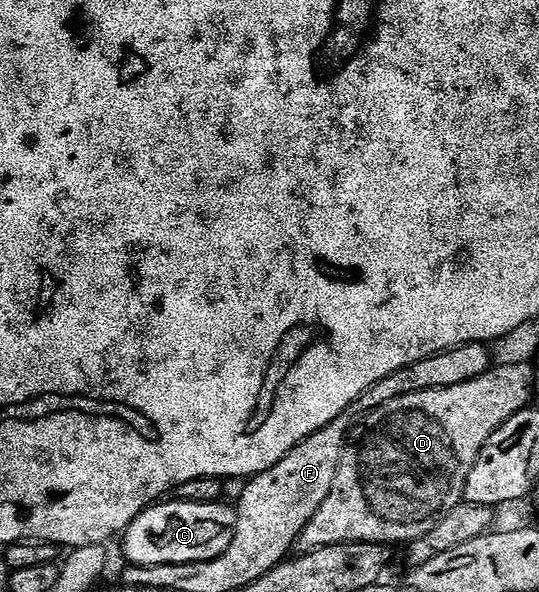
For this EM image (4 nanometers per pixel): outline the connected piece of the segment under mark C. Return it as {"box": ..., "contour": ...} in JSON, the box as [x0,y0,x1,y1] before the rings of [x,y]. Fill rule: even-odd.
{"box":[122,500,237,566],"contour":[[[163,500],[148,506],[127,527],[122,535],[123,550],[131,566],[156,566],[157,564],[185,564],[213,560],[229,548],[235,539],[237,516],[232,507],[218,502],[184,502]]]}

